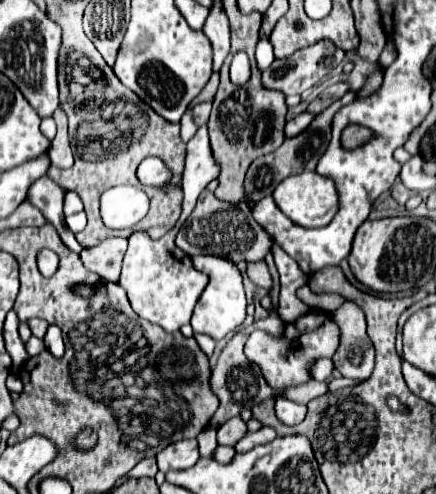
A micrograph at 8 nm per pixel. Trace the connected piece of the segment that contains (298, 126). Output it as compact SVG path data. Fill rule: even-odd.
M302 112L300 116L288 120L288 124L286 124L286 138L298 136L302 130L306 130L306 126L310 126L312 120L314 120L314 114L312 112Z

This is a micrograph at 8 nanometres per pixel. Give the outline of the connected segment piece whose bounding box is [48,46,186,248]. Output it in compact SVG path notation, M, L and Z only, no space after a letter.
M64 46L62 48L62 60L60 60L60 106L68 114L70 120L70 144L74 150L74 166L68 170L52 168L48 170L50 178L60 178L60 184L74 186L78 190L78 196L84 202L84 210L88 216L88 226L84 232L80 232L76 238L84 244L84 248L92 248L100 244L104 238L110 236L124 236L128 238L136 230L106 230L104 222L100 222L100 194L108 190L108 186L118 184L140 184L136 178L138 164L148 156L160 156L160 160L170 168L172 182L168 182L168 188L152 188L150 198L154 198L154 204L148 210L148 216L144 216L144 222L140 222L138 230L148 230L152 238L160 238L164 232L168 232L178 216L180 216L180 172L184 170L184 156L186 156L186 144L180 140L180 124L164 122L146 102L140 102L132 90L126 90L118 80L110 80L108 76L96 74L90 78L90 82L76 82L74 80L74 68L70 60L70 52Z

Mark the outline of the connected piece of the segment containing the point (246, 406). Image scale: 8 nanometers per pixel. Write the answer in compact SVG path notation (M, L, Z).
M266 294L266 306L264 306L264 308L268 310L268 318L266 318L266 320L256 320L252 326L242 328L242 330L224 346L224 350L222 350L222 354L220 354L218 362L216 362L216 366L214 366L214 370L212 370L212 390L214 390L214 394L220 398L220 408L216 410L216 416L214 416L214 428L220 428L220 426L222 426L226 420L230 420L232 416L240 416L242 410L250 410L250 408L254 408L256 404L260 404L262 400L268 398L268 384L266 384L264 376L260 374L260 368L258 368L256 364L248 362L246 356L244 356L244 344L246 344L246 340L248 340L248 336L250 336L252 330L262 328L262 330L266 330L266 332L270 332L270 334L280 334L280 318L278 318L276 312L272 310L272 302L270 302L270 296L268 296L268 294Z

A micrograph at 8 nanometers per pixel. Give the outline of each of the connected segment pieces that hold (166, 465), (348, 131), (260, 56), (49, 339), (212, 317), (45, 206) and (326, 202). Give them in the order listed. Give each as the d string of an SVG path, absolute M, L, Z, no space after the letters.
M180 440L158 452L158 468L166 474L170 470L186 470L198 460L198 442Z
M349 125L342 132L341 142L344 148L352 150L356 146L362 146L364 142L368 142L374 134L366 127L359 125Z
M264 38L264 42L258 42L258 48L256 48L256 62L258 62L258 68L260 70L266 70L272 60L274 60L274 50L272 50L272 44L268 38Z
M48 326L48 332L44 336L44 344L56 358L62 358L62 354L64 354L64 340L62 340L62 332L60 332L58 326Z
M204 254L192 258L192 264L196 266L196 270L204 272L210 278L206 290L196 302L196 308L192 314L192 328L194 332L208 334L214 340L222 340L226 334L234 332L246 318L246 296L242 286L242 272L234 262L228 262L228 258L216 258L216 256L204 256Z
M42 176L40 182L34 182L34 186L30 186L30 190L28 190L28 198L44 214L44 218L50 224L54 224L62 242L72 252L80 252L82 246L78 244L78 240L74 238L74 232L68 230L68 226L64 222L64 212L62 212L64 194L66 194L66 190L60 184L56 184L54 180L50 180L48 176Z
M308 170L302 174L284 178L274 190L274 200L276 200L276 206L288 218L292 218L292 222L296 222L304 228L326 226L338 210L338 194L336 194L336 186L332 184L332 178L320 176L318 172L308 172Z

